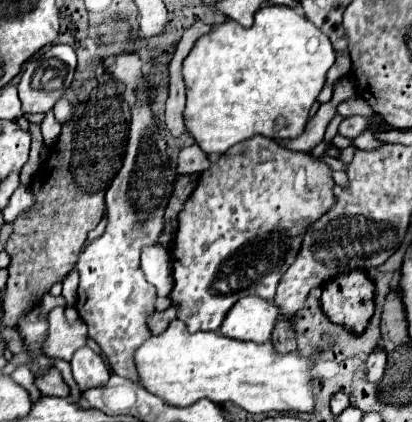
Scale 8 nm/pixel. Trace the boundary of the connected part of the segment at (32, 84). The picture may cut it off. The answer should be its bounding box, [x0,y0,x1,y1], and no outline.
[19,45,77,113]

